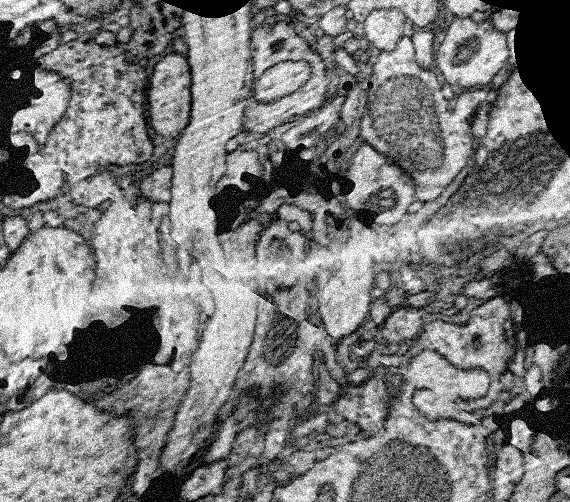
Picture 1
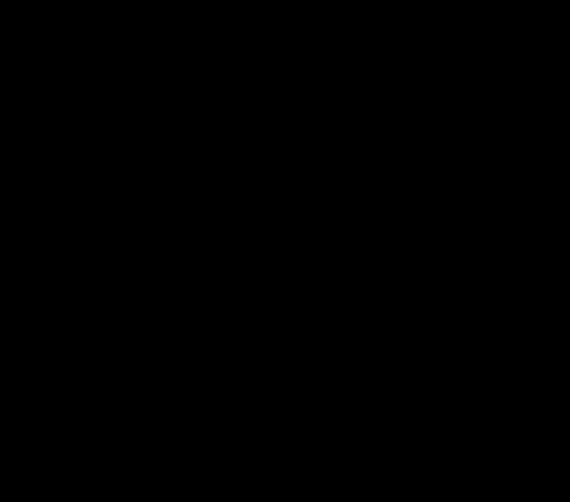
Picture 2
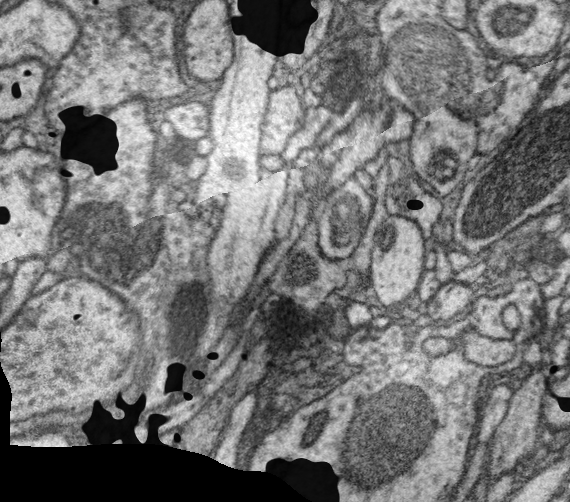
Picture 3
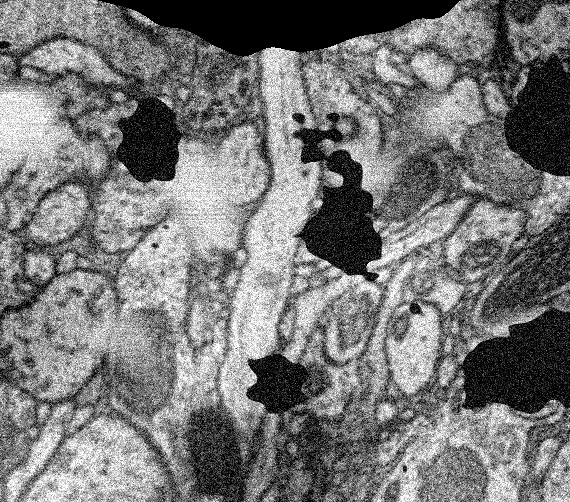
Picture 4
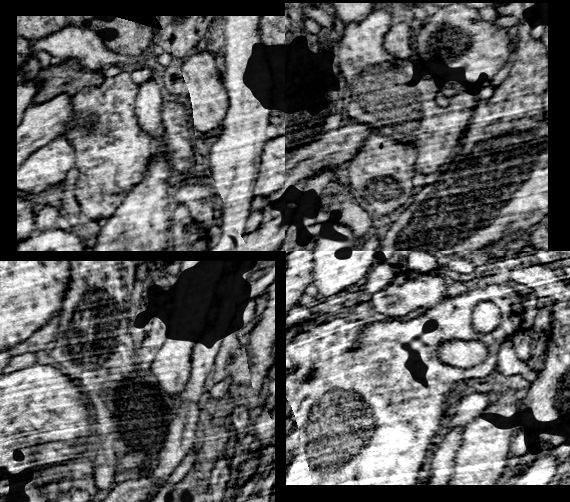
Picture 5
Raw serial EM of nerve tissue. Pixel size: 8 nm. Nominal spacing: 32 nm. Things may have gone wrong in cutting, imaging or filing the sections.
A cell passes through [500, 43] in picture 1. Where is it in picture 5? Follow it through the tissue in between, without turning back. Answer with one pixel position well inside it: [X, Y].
[459, 47]

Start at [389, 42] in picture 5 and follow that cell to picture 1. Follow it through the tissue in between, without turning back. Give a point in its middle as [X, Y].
[424, 42]

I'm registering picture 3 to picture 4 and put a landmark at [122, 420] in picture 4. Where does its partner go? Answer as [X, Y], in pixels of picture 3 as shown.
[96, 285]

